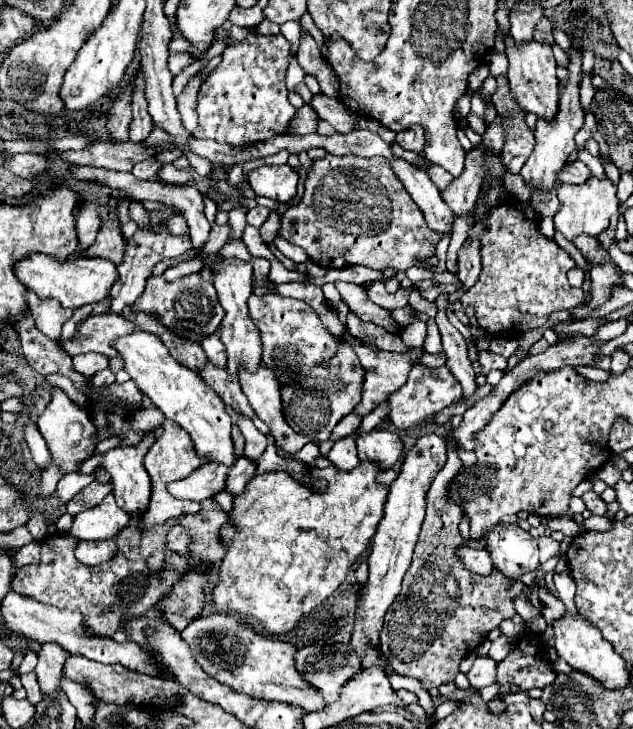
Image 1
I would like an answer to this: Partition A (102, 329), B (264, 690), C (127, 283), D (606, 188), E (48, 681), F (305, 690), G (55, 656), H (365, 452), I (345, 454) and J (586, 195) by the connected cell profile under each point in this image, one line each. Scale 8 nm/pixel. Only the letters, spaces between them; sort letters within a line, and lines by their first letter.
A
B F
C
D J
E G
H
I

